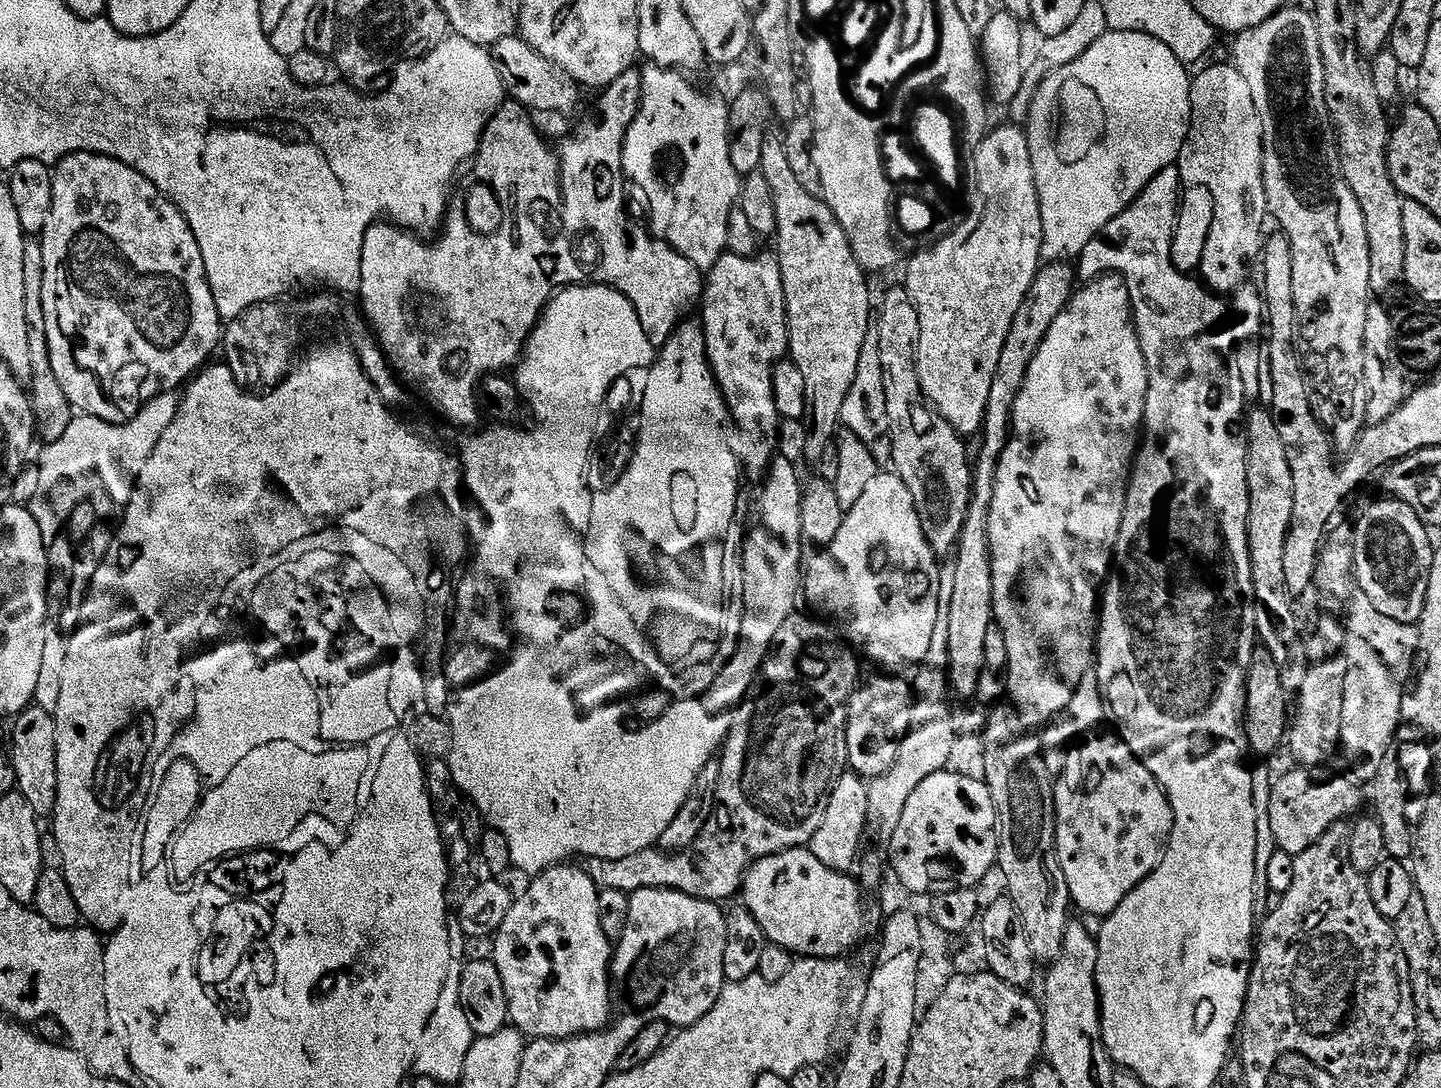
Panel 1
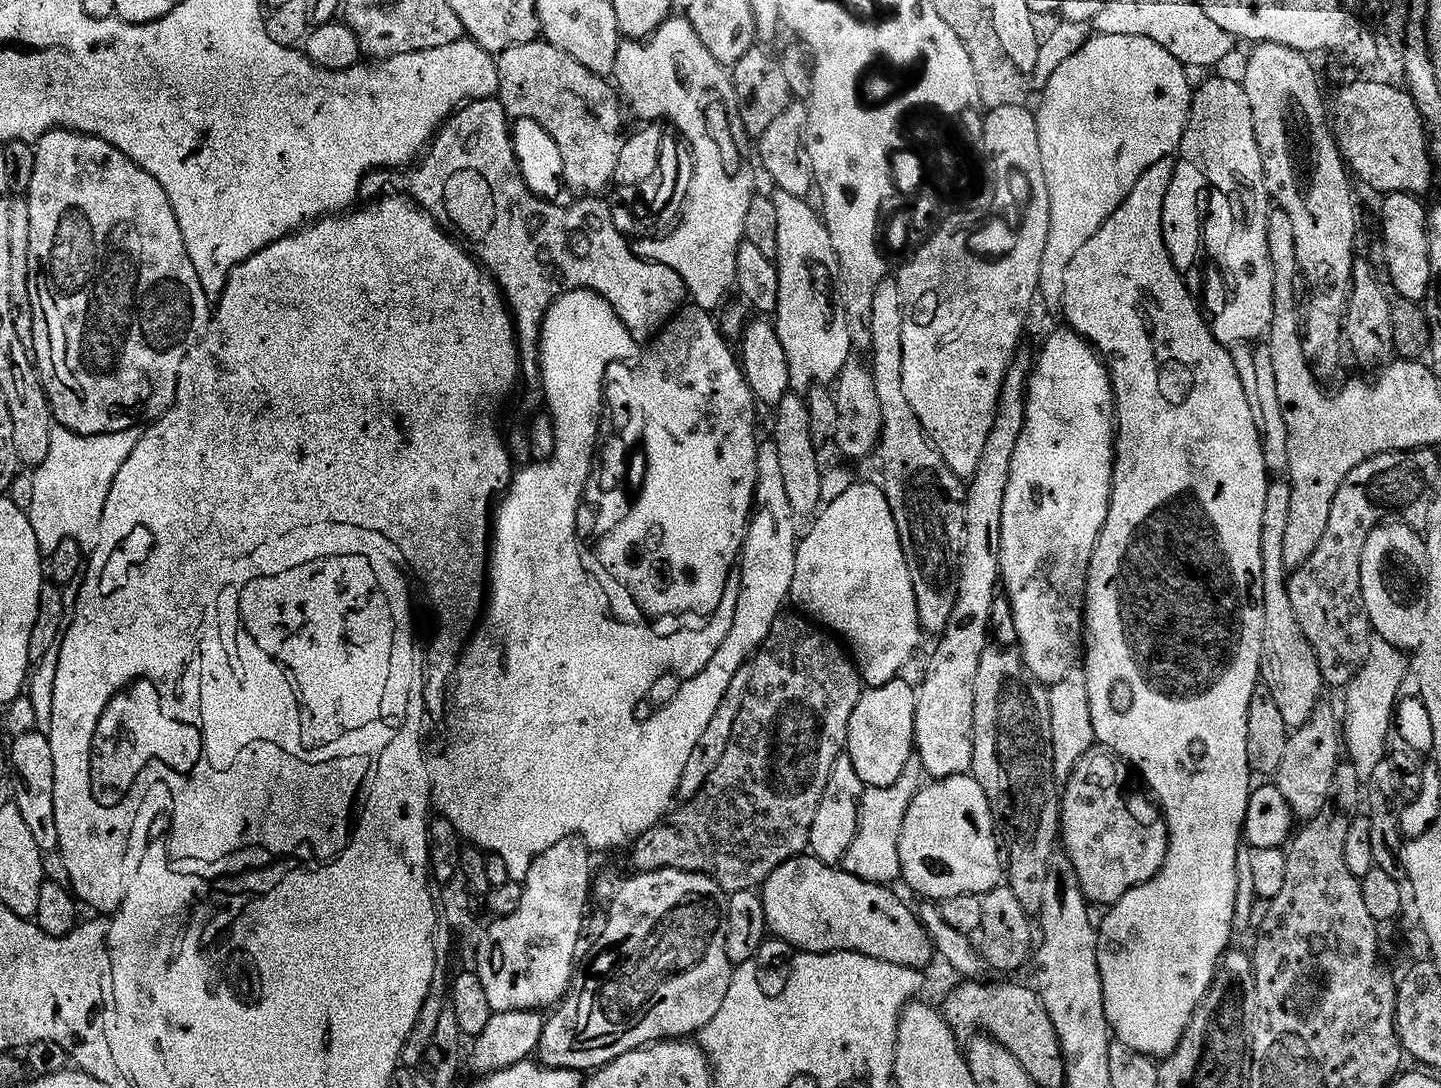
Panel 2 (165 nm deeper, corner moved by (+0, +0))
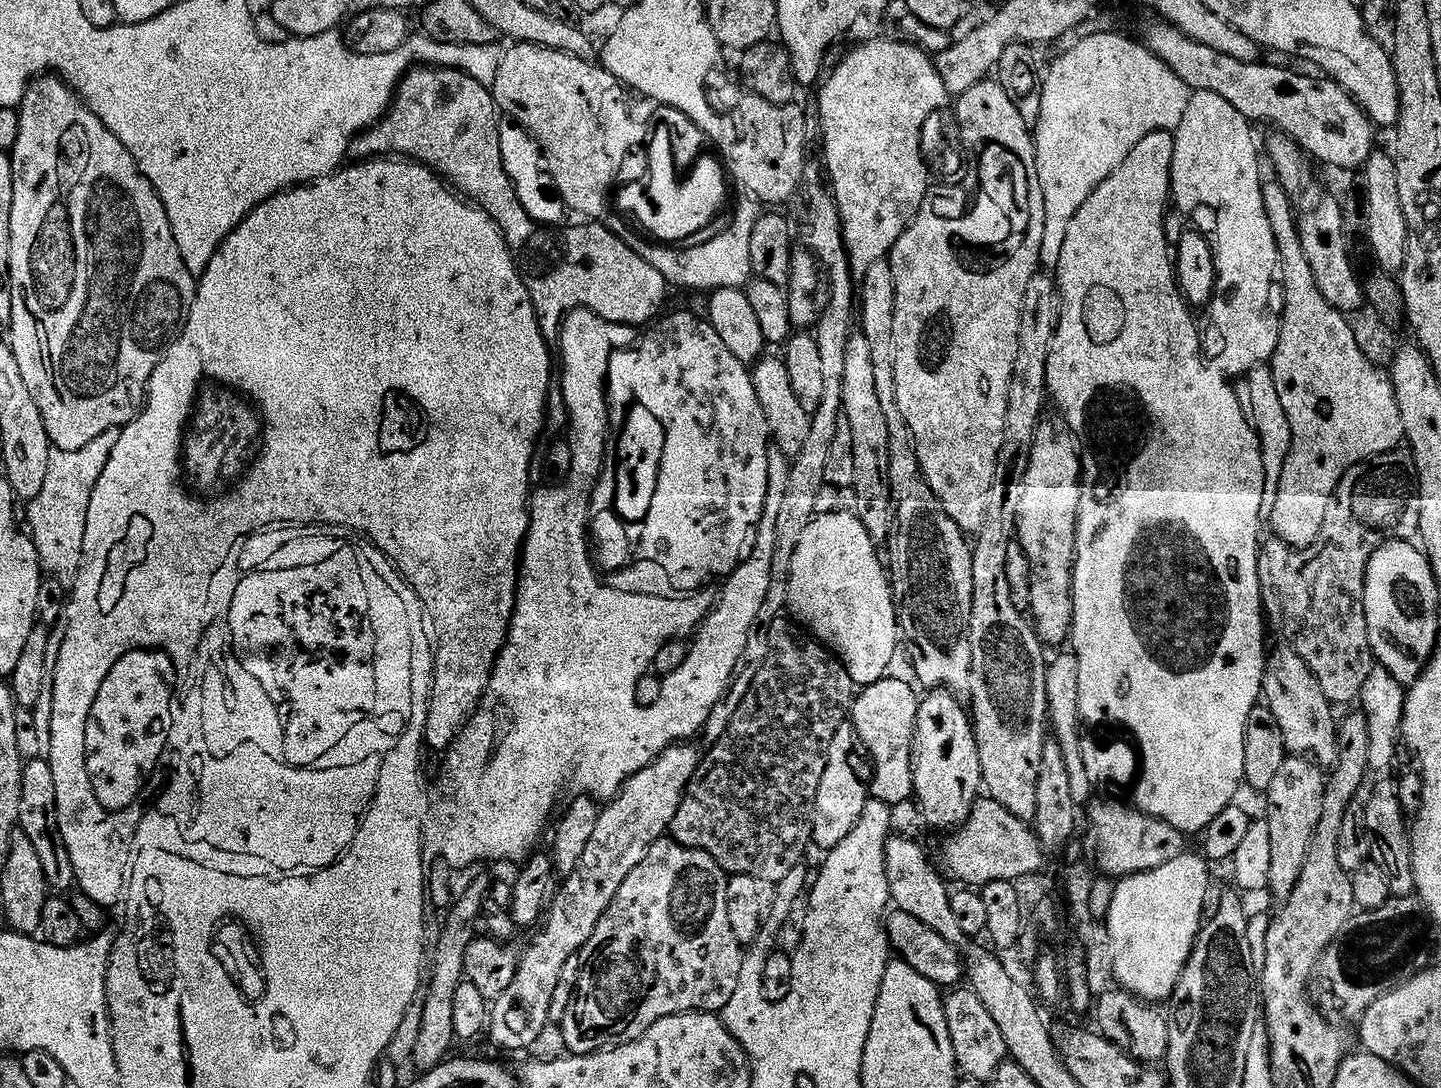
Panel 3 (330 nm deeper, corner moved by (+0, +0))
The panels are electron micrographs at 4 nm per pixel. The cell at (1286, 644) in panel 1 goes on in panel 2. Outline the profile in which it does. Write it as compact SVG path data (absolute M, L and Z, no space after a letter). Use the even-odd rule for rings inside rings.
M1276 478L1269 483L1266 494L1266 511L1262 514L1262 578L1264 579L1264 633L1262 634L1262 662L1260 679L1268 689L1270 698L1278 705L1282 722L1290 730L1306 726L1310 718L1321 707L1320 691L1326 685L1314 646L1302 634L1294 608L1290 606L1288 578L1290 569L1284 564L1282 542L1286 539L1286 525L1290 522L1290 494L1292 485L1287 479Z

